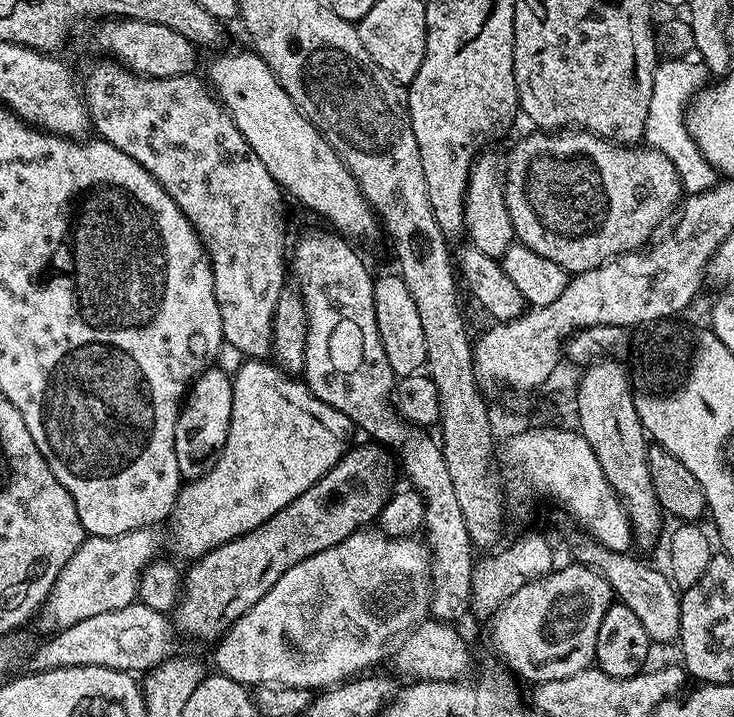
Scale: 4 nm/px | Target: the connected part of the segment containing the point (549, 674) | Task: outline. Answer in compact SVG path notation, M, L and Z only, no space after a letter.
M568 562L565 568L559 568L529 580L522 590L518 590L518 594L510 594L507 602L491 617L492 648L498 655L504 656L508 663L505 664L507 671L521 681L532 680L541 684L558 678L570 678L570 674L578 674L578 670L589 667L595 661L598 626L602 626L606 610L614 603L612 587L606 578L602 578L602 574L584 564Z

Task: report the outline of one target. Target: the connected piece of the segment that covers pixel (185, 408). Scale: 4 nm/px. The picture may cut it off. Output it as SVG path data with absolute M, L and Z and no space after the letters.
M220 366L206 369L188 389L174 426L174 454L178 458L180 475L185 481L206 475L214 462L218 462L220 451L226 446L233 402L232 376L224 373Z

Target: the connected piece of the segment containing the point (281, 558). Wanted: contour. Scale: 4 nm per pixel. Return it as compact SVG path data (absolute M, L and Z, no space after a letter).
M375 442L367 443L349 447L317 484L262 522L262 526L191 561L187 565L188 573L187 570L183 573L179 600L174 607L175 627L188 636L215 641L235 620L242 618L290 566L298 566L298 562L322 550L330 550L330 546L338 546L338 542L350 538L350 534L367 529L371 525L368 523L379 517L394 488L392 464L384 453L387 451Z

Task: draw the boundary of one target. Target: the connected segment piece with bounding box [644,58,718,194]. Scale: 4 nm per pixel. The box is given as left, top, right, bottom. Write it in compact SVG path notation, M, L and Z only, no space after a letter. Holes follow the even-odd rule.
M664 58L654 70L654 88L650 90L650 108L646 110L644 140L647 147L657 148L666 154L680 176L680 186L685 193L705 192L718 182L718 173L698 150L690 138L684 121L685 111L697 92L705 85L706 69L703 63L692 58ZM693 60L693 61L692 61ZM696 63L696 64L695 64Z

